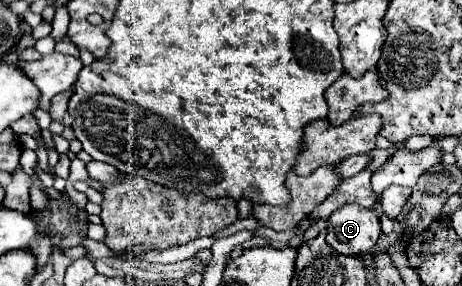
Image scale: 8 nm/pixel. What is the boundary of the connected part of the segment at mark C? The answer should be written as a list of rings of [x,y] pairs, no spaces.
[[[348,205],[336,209],[328,219],[328,245],[342,255],[368,253],[376,245],[378,237],[380,221],[372,209]]]

